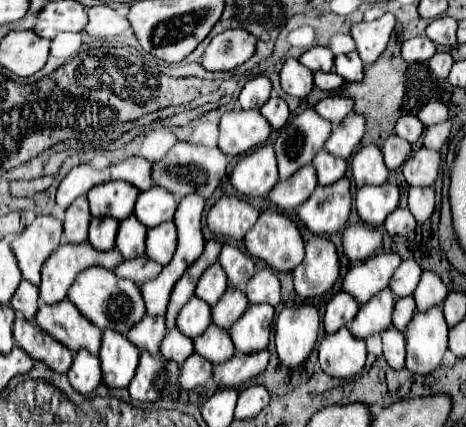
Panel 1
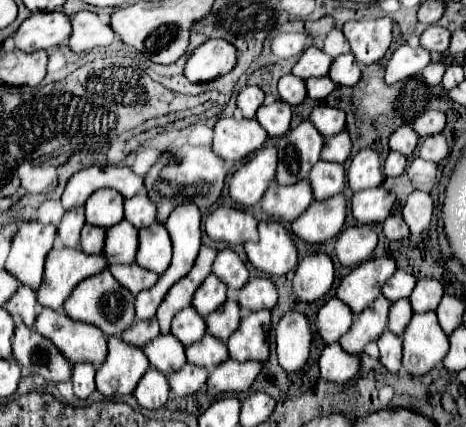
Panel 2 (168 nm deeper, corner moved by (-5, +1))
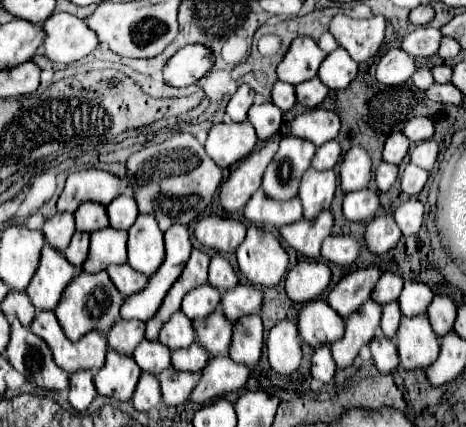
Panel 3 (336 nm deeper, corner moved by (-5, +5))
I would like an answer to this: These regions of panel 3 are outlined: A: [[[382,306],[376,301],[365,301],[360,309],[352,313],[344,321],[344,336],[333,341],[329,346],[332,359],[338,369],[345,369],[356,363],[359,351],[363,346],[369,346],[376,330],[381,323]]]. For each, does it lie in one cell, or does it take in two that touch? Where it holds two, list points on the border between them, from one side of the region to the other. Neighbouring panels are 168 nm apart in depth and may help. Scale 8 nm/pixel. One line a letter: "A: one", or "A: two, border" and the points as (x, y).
A: one

